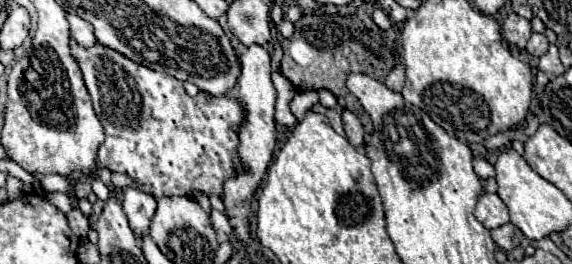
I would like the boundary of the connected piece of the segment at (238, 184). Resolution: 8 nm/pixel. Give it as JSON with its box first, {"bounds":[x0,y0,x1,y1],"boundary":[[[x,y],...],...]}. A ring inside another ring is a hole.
{"bounds":[222,45,276,243],"boundary":[[[250,45],[242,57],[242,73],[238,77],[238,99],[244,107],[244,121],[238,131],[238,159],[240,165],[234,167],[234,175],[224,181],[222,201],[226,207],[226,217],[232,225],[232,235],[238,243],[248,243],[250,239],[250,217],[252,217],[252,201],[258,185],[262,183],[262,177],[266,173],[266,167],[272,159],[274,147],[276,147],[276,121],[274,121],[274,103],[276,93],[270,81],[270,55],[260,45]]]}

